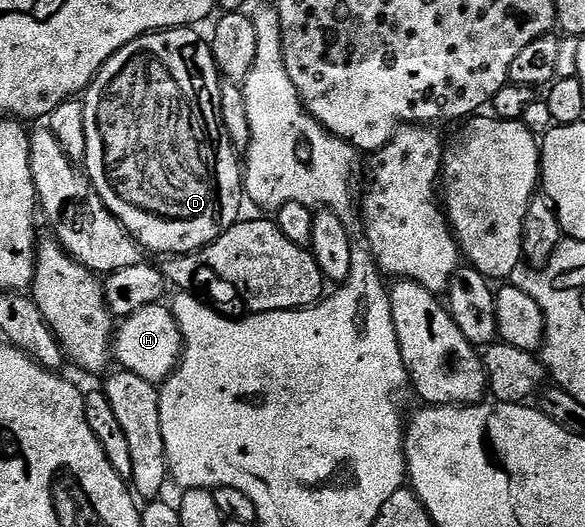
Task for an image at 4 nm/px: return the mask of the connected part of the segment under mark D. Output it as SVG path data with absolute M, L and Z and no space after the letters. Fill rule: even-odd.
M168 28L160 32L149 32L146 36L136 38L120 49L96 74L90 87L84 93L84 138L86 139L86 159L84 171L94 185L94 191L108 206L108 210L122 225L128 229L130 235L136 237L147 253L162 252L163 257L188 256L207 248L224 230L238 223L243 215L244 205L244 168L240 163L239 153L230 145L230 140L222 130L222 115L218 112L218 103L222 93L223 81L214 55L210 49L207 37L201 36L198 30L189 28Z

